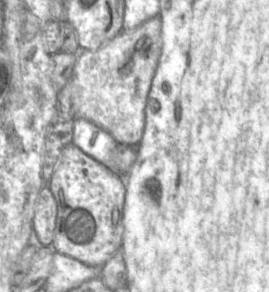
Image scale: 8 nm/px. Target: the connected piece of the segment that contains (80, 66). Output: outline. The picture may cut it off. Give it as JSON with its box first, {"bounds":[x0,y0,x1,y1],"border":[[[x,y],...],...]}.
{"bounds":[70,16,162,147],"border":[[[155,16],[117,36],[96,50],[80,51],[70,79],[72,108],[76,118],[87,119],[108,131],[120,144],[137,147],[145,129],[145,108],[162,51],[162,21]]]}

